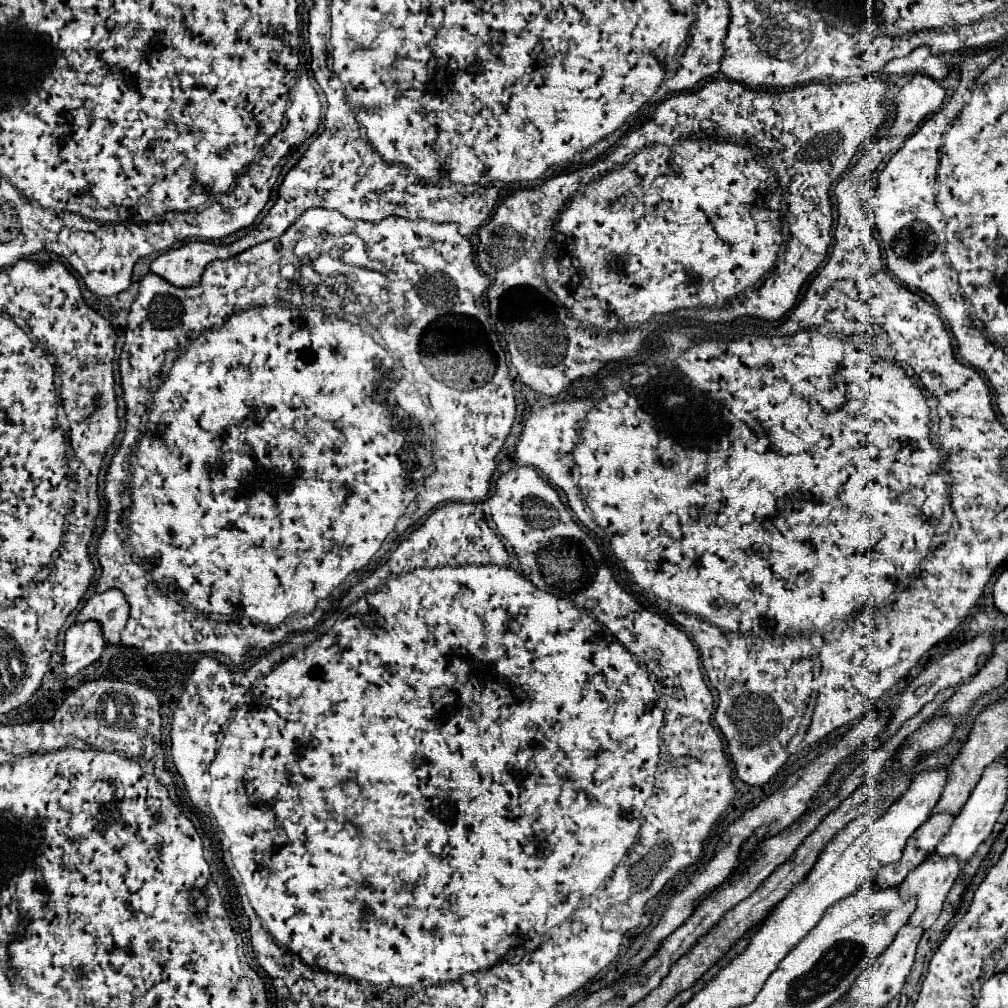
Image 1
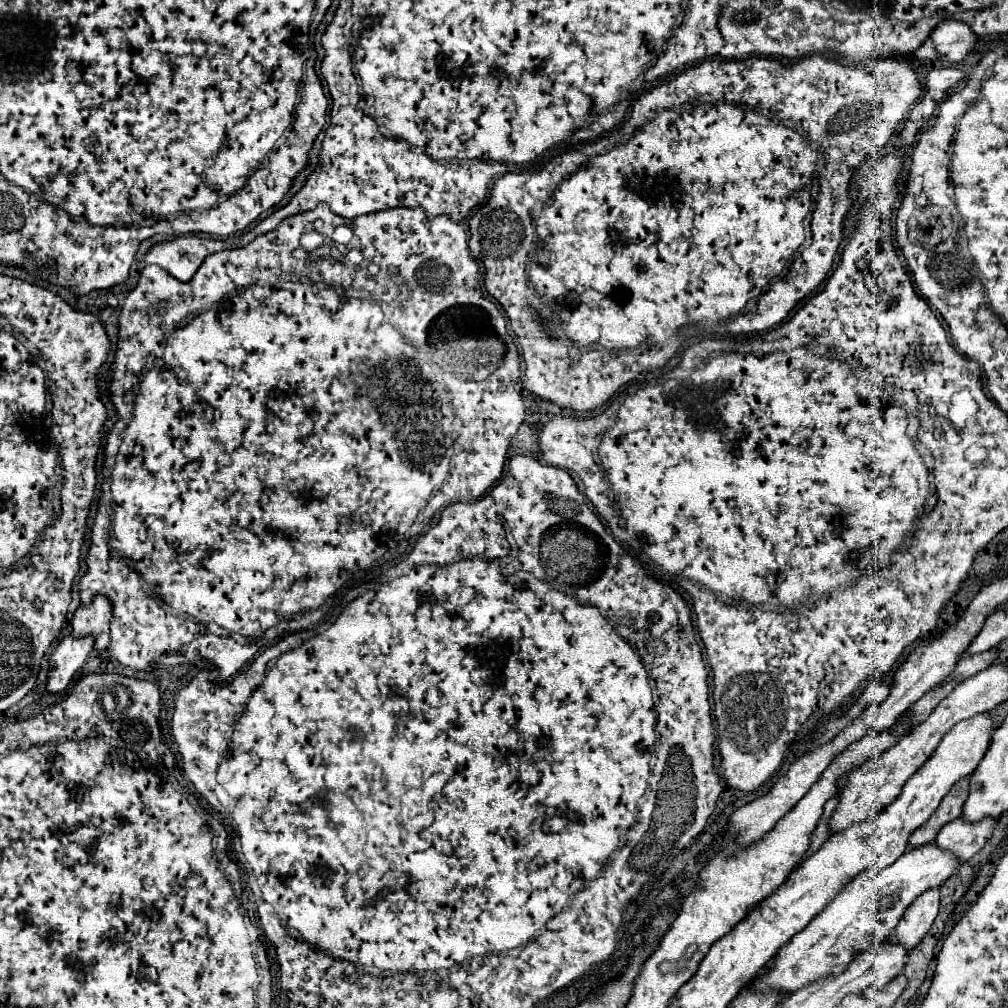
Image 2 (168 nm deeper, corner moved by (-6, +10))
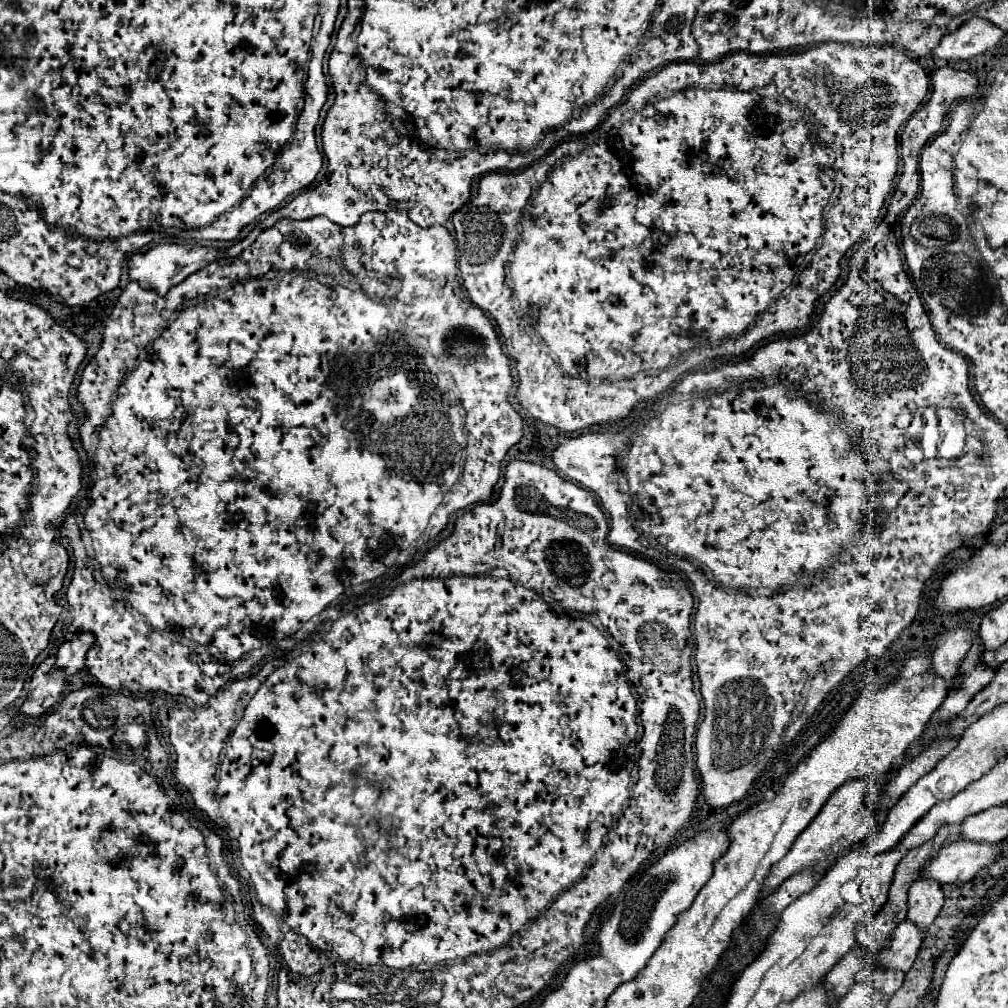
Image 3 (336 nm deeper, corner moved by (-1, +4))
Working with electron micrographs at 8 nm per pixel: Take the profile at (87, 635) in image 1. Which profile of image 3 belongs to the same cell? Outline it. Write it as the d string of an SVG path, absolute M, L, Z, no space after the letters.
M48 656L42 660L42 664L36 668L30 680L28 696L20 706L20 712L24 716L40 718L44 712L48 712L58 700L66 686L66 676L62 670L54 670L54 658Z

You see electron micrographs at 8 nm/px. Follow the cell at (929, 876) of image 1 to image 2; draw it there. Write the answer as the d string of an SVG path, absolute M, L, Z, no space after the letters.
M957 818L939 830L935 844L941 850L951 852L963 864L985 846L985 842L991 838L993 826L995 826L995 820L991 818L985 818L979 824L969 824Z

